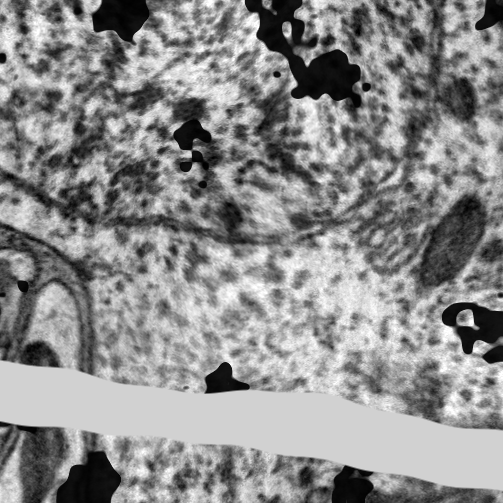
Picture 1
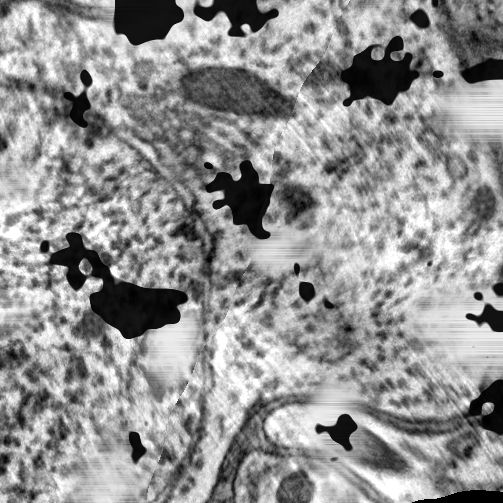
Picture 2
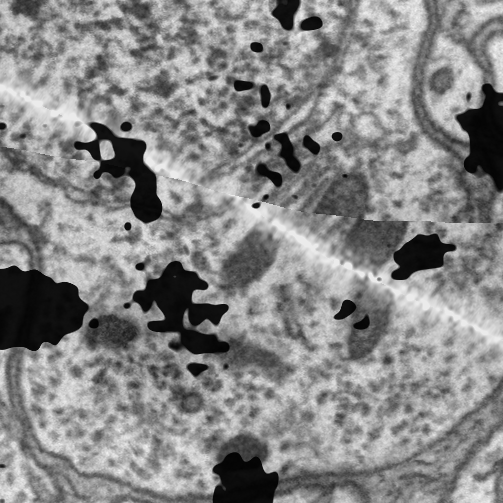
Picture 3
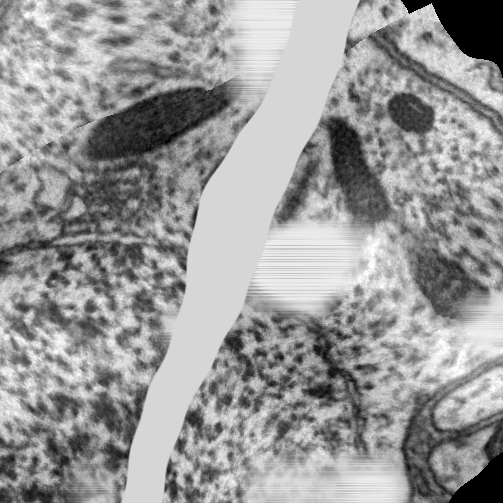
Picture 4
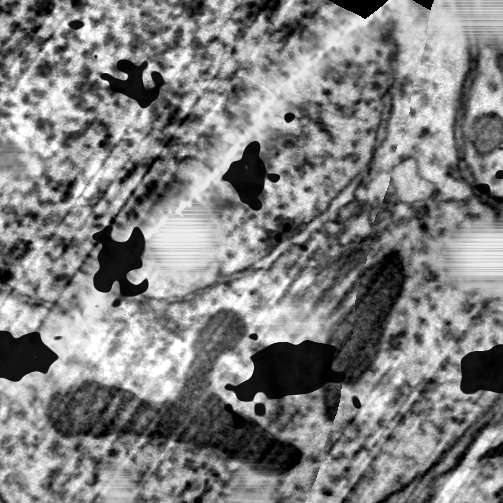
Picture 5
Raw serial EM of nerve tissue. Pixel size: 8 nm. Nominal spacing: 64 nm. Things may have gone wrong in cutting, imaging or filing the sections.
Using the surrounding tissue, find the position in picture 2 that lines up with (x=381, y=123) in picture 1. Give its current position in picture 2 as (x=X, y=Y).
(x=97, y=164)

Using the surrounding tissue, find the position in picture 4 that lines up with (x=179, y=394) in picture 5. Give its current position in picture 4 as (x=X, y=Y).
(x=369, y=242)

